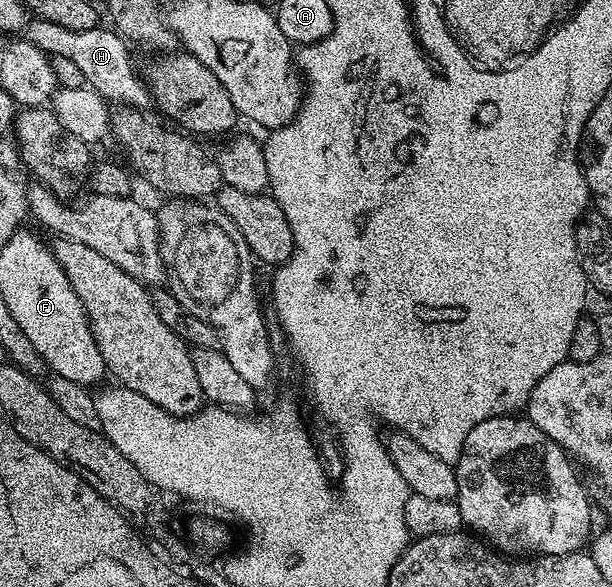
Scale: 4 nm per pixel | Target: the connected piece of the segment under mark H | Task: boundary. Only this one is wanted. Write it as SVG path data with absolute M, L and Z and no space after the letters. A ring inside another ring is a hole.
M31 18L24 28L24 38L36 45L46 55L51 57L68 57L84 73L87 84L93 87L96 94L114 105L125 105L146 109L151 106L150 91L146 88L145 78L134 68L130 60L131 48L127 40L117 31L99 25L92 29L64 29L64 25L56 25L47 19Z

